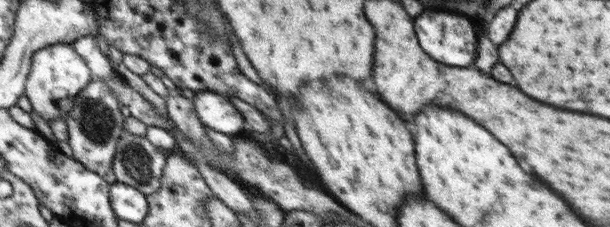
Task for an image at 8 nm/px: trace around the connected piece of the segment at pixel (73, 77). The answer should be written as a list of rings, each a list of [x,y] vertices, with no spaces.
[[[72,43],[53,44],[33,54],[32,68],[25,84],[25,96],[29,99],[33,111],[45,121],[57,118],[65,119],[75,105],[75,97],[89,85],[91,73],[85,61],[75,52]]]

